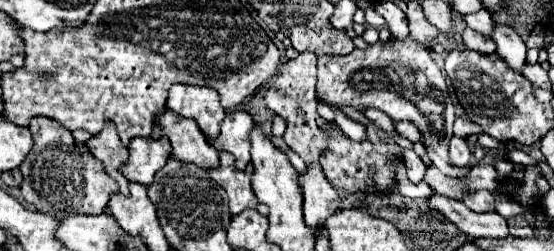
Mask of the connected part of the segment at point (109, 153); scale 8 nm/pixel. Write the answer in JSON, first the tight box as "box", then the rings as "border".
{"box":[86,122,128,194],"border":[[[106,122],[106,128],[102,128],[98,136],[92,136],[90,140],[86,140],[86,146],[100,162],[104,162],[106,172],[118,182],[120,192],[128,194],[128,180],[126,176],[122,176],[122,170],[120,170],[122,162],[126,162],[128,158],[128,148],[122,144],[122,140],[118,140],[118,132],[114,124]]]}

